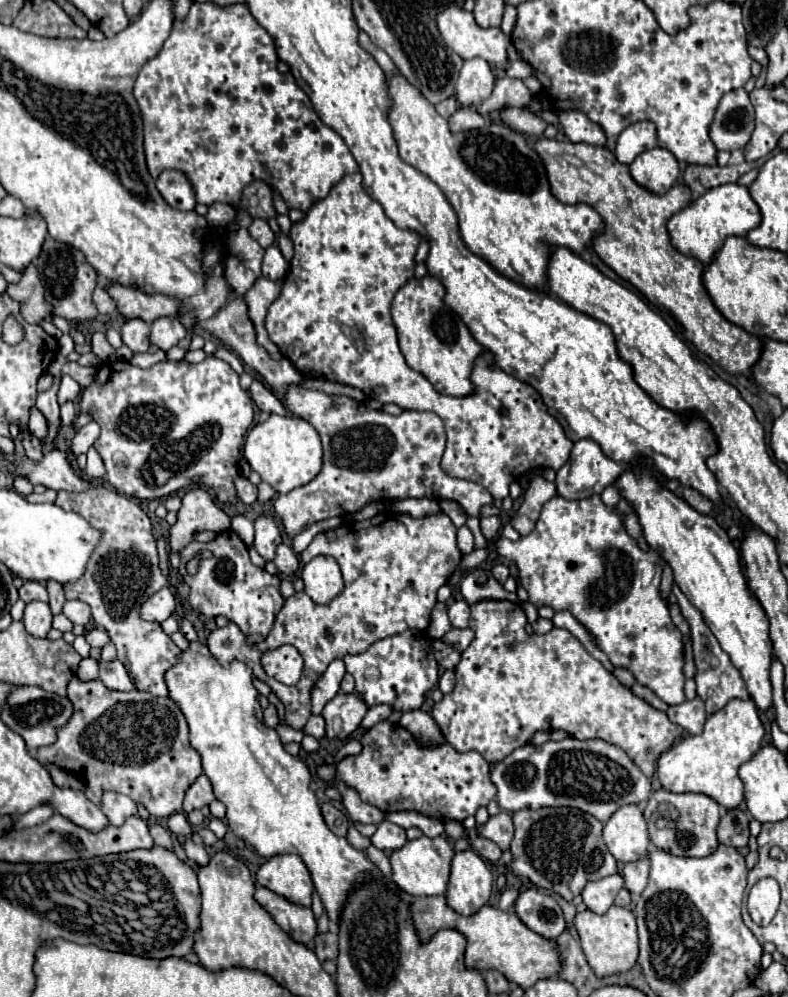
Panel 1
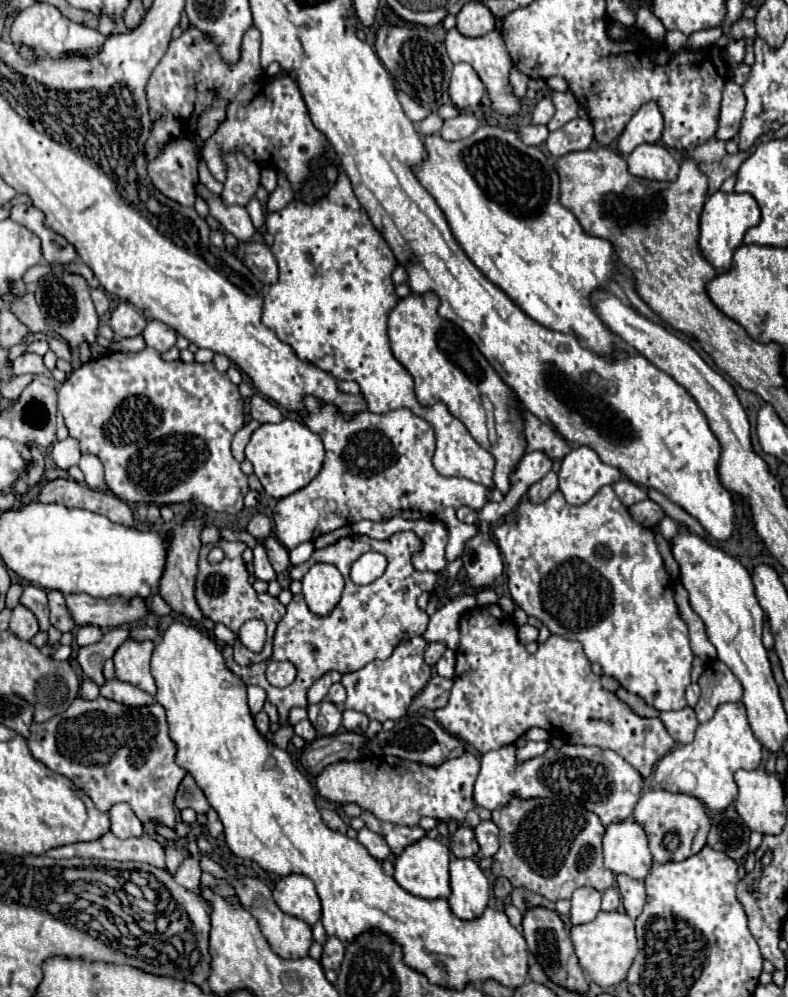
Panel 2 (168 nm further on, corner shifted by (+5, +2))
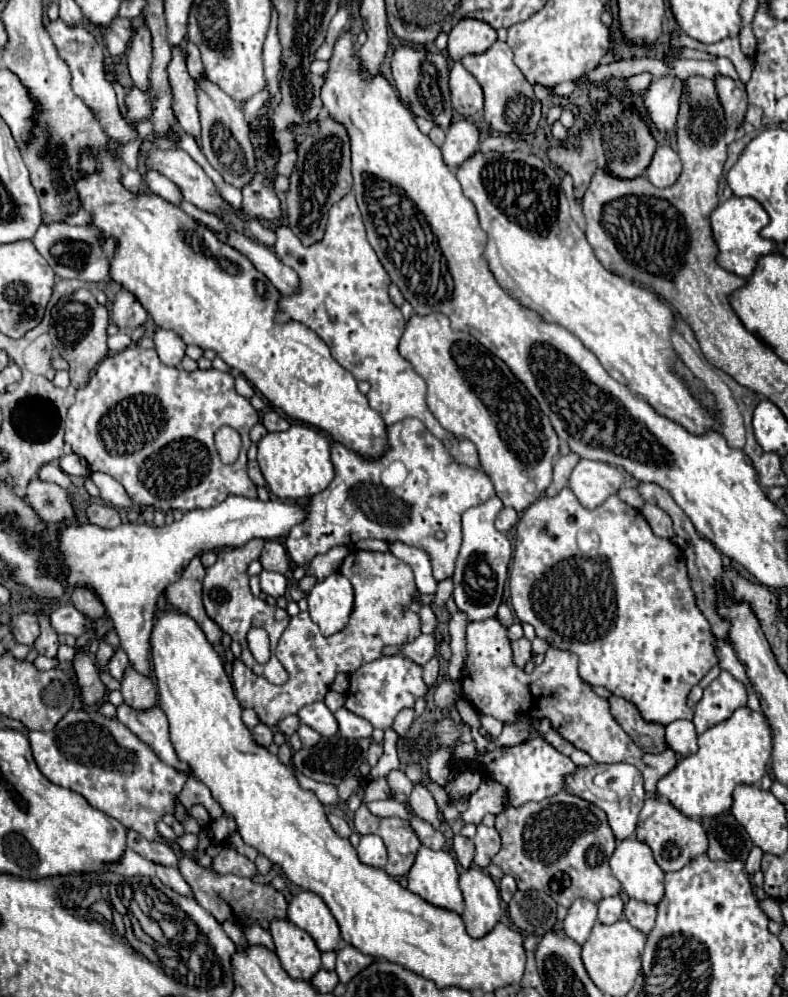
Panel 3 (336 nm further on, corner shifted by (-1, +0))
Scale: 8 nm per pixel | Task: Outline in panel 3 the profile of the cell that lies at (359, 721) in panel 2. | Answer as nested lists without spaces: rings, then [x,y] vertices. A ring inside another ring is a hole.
[[[345,707],[335,711],[335,719],[339,725],[339,733],[345,739],[367,739],[367,737],[371,737],[371,731],[373,731],[371,723],[367,723],[365,719],[347,711]]]

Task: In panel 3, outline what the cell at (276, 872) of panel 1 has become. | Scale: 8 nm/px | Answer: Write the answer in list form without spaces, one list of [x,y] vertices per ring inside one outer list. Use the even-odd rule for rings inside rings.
[[[301,891],[289,903],[289,921],[299,929],[307,931],[317,943],[319,951],[337,951],[339,945],[339,925],[331,915],[329,907],[311,891]]]

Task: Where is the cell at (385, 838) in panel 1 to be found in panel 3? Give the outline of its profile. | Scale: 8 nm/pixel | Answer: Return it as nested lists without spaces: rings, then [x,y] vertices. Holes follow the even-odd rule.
[[[377,835],[361,837],[361,843],[357,845],[357,855],[361,863],[371,865],[371,867],[383,869],[387,865],[387,849],[385,849],[383,839],[379,839]]]

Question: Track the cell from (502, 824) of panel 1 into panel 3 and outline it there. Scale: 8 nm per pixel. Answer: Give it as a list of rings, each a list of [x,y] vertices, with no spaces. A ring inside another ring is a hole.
[[[477,825],[477,835],[473,837],[475,843],[475,859],[473,863],[481,869],[485,869],[493,855],[501,849],[501,837],[497,833],[497,829],[493,827],[485,827],[485,825]]]

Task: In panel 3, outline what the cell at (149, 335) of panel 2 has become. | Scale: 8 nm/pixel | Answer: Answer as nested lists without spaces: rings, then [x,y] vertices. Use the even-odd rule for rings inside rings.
[[[157,329],[153,339],[155,339],[155,351],[159,359],[169,367],[179,367],[181,359],[185,357],[185,347],[187,347],[183,339],[167,329]]]

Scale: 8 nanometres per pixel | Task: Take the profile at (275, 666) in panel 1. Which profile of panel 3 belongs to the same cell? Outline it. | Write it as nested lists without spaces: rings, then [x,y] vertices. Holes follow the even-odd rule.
[[[251,539],[245,547],[239,549],[221,549],[217,553],[217,563],[213,567],[207,569],[207,575],[203,579],[203,605],[207,615],[221,627],[223,633],[227,633],[233,641],[241,643],[243,649],[243,663],[257,675],[263,675],[267,681],[271,681],[273,685],[283,685],[287,681],[287,671],[283,669],[283,665],[279,663],[279,659],[275,657],[275,647],[277,641],[281,637],[281,633],[285,631],[285,627],[289,625],[289,615],[287,611],[279,609],[277,605],[267,605],[267,601],[257,599],[251,595],[249,591],[249,575],[247,575],[247,567],[251,561],[259,559],[261,549],[263,549],[263,539]],[[253,627],[261,627],[269,633],[271,639],[271,659],[267,663],[257,663],[247,647],[247,631]]]

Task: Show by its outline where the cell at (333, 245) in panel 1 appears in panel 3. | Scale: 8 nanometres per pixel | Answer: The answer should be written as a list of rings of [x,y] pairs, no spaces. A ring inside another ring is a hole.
[[[349,193],[331,207],[323,241],[311,247],[301,245],[301,241],[287,225],[277,227],[275,233],[277,241],[273,247],[277,257],[285,265],[289,265],[301,279],[299,291],[295,295],[281,297],[277,321],[293,319],[307,325],[327,343],[333,359],[341,367],[345,367],[357,381],[369,381],[369,405],[383,415],[387,425],[399,423],[407,417],[415,417],[423,421],[425,427],[445,443],[445,447],[461,465],[479,469],[481,465],[475,453],[475,445],[467,439],[455,439],[437,423],[425,401],[425,381],[397,351],[405,321],[401,309],[395,307],[387,295],[387,287],[391,281],[387,271],[383,271],[383,265],[379,263],[375,251],[371,251],[371,245],[367,243],[355,195]]]

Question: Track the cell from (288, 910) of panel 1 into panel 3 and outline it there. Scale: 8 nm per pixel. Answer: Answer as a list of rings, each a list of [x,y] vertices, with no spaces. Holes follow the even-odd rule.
[[[281,919],[273,921],[269,931],[277,947],[277,957],[281,959],[281,965],[289,977],[311,981],[321,969],[321,951],[311,935]]]

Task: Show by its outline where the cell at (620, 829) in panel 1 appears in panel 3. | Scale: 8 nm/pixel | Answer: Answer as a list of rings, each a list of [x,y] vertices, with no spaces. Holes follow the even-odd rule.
[[[637,839],[617,843],[611,857],[611,871],[631,899],[657,905],[665,895],[663,871],[655,863],[651,849]]]

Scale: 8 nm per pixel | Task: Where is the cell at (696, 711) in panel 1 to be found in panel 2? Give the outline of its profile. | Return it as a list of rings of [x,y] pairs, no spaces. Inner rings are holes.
[[[685,707],[685,709],[679,709],[679,711],[661,713],[659,719],[663,721],[663,725],[667,727],[669,735],[671,735],[677,743],[685,745],[685,743],[691,743],[691,741],[693,741],[695,729],[697,729],[697,725],[699,725],[693,707]]]

